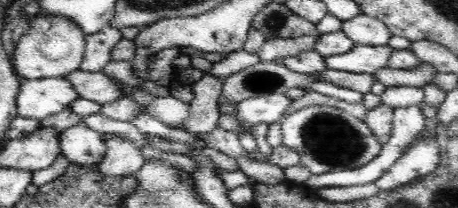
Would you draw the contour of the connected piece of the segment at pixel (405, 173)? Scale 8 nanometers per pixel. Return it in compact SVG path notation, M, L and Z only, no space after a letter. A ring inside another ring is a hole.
M416 139L406 152L375 180L376 186L390 190L414 180L416 176L424 176L432 172L440 162L440 151L436 140Z

